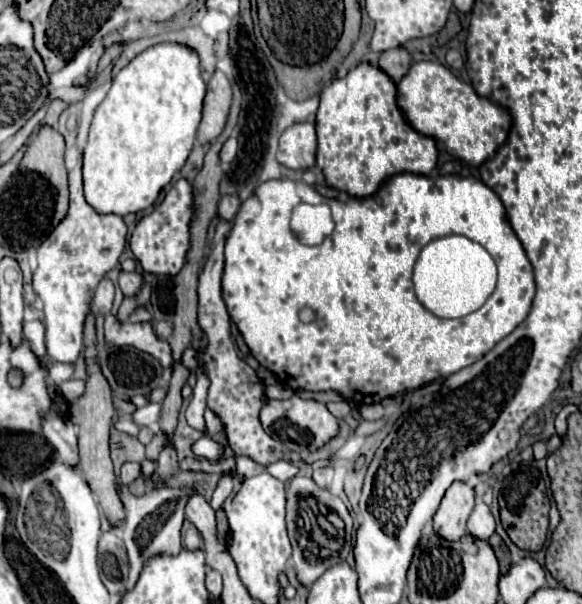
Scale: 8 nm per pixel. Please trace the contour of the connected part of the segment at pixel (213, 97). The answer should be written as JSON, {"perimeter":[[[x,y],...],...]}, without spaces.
{"perimeter":[[[216,71],[214,77],[208,81],[208,93],[204,99],[204,115],[198,127],[198,141],[202,145],[210,143],[222,133],[224,123],[228,119],[230,103],[232,103],[230,81],[222,71]]]}

